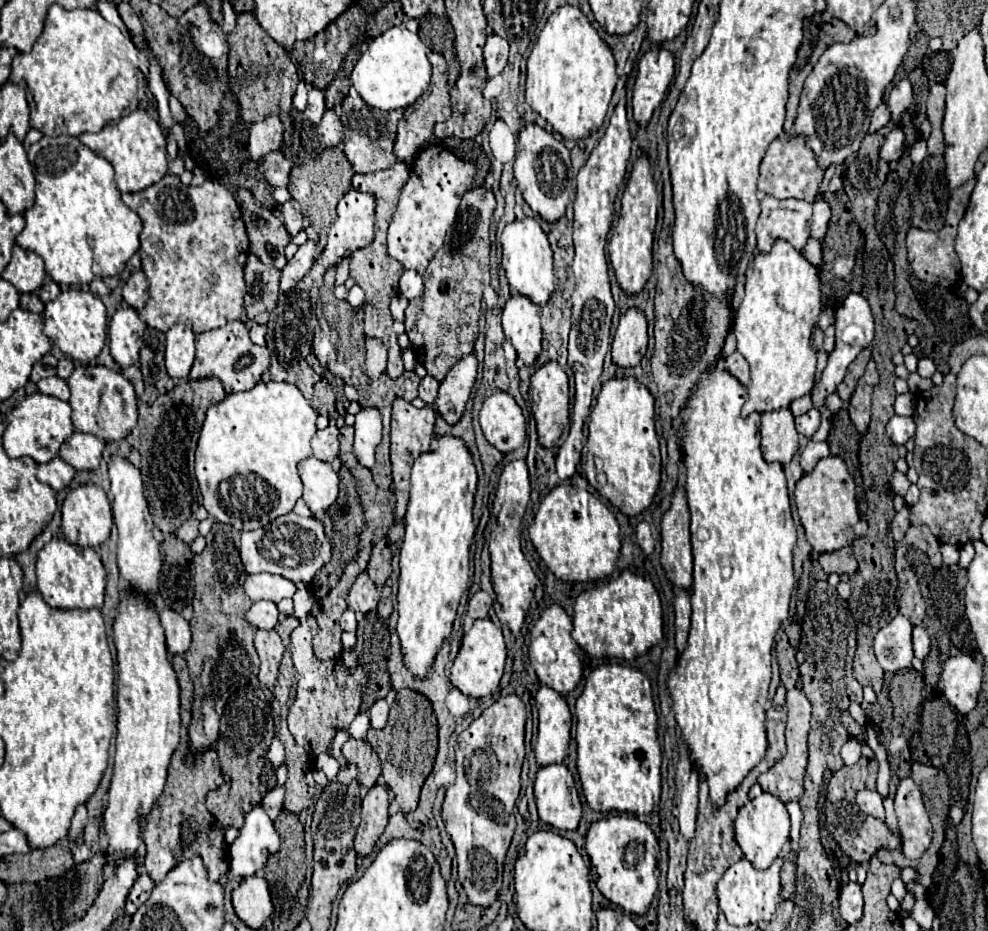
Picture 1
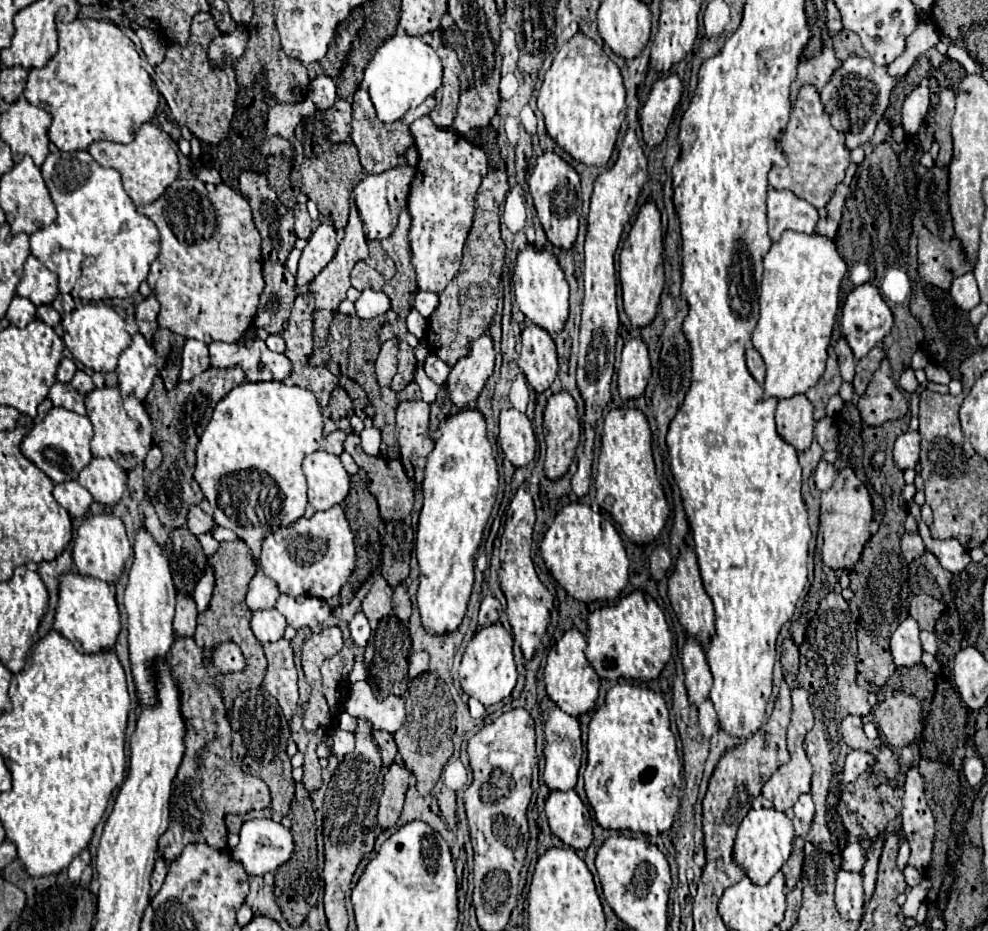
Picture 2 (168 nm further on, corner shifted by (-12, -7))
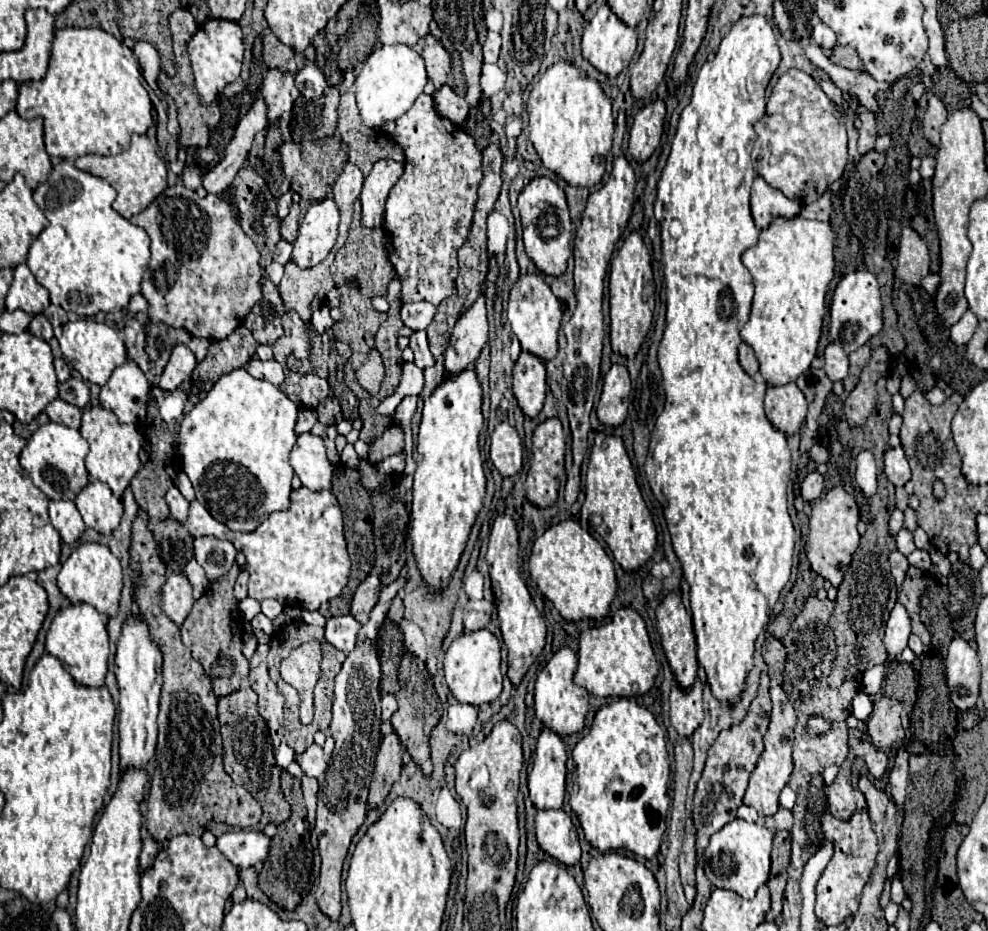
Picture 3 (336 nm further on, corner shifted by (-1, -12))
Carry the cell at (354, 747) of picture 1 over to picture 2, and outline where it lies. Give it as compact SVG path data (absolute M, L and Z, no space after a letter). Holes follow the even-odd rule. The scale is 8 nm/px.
M372 733L372 741L378 745L378 751L380 751L380 757L382 757L382 767L388 769L396 761L400 761L396 743L394 743L390 733Z

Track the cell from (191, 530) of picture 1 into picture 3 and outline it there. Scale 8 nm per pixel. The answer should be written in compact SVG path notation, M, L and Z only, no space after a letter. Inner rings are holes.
M171 486L169 490L167 490L167 504L169 504L169 510L171 510L171 516L173 518L177 518L179 522L185 522L185 518L187 518L187 512L189 512L189 502L181 496L181 492L175 488L175 486Z

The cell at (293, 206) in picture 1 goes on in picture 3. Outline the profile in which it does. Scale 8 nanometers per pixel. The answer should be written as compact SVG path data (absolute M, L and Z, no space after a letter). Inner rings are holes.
M293 204L291 206L291 212L289 216L281 222L281 236L287 240L287 242L293 242L297 238L297 226L299 226L299 218L301 218L301 210L299 210L299 204Z

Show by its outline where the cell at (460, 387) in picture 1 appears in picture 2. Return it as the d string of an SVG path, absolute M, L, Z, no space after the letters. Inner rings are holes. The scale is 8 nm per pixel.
M486 333L484 337L476 339L470 345L470 355L460 359L450 371L448 391L452 405L464 411L472 403L476 403L492 371L494 371L494 351L492 351L492 339Z

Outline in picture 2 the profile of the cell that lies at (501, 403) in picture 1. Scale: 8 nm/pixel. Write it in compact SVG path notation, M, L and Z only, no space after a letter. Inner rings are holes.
M512 407L500 411L498 441L506 459L510 459L514 467L524 467L530 461L534 461L536 437L534 437L532 421L524 413Z

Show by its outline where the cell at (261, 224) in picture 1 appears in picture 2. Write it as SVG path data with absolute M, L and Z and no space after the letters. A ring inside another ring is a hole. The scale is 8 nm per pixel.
M246 171L240 177L240 193L248 199L250 207L252 207L252 215L254 215L254 223L256 229L262 235L262 257L270 259L270 261L278 261L278 263L286 263L290 251L294 249L294 241L296 241L296 233L294 233L294 217L288 213L288 209L284 209L284 205L278 201L276 193L268 187L266 179L258 173Z

